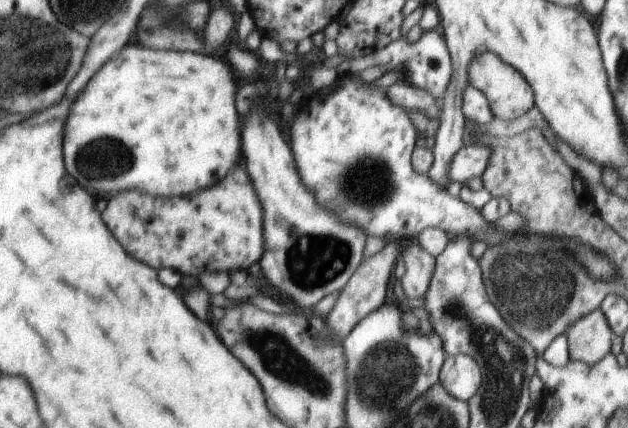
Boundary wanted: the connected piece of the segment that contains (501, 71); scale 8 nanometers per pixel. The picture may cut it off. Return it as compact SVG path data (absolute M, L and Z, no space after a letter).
M484 53L470 64L469 84L484 93L488 107L494 115L494 120L514 121L536 105L536 94L533 92L533 86L516 69L506 65L494 53Z

